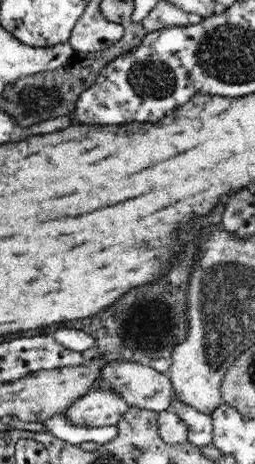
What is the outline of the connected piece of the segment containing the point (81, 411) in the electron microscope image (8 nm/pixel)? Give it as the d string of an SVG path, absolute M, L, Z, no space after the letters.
M90 389L63 414L73 425L79 427L105 427L116 426L127 409L127 402L120 393L115 393L112 389Z

